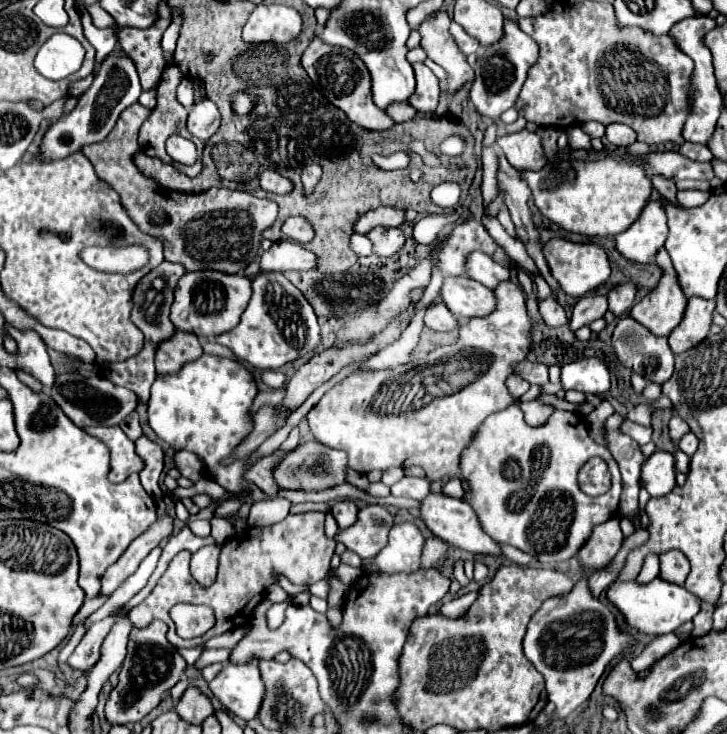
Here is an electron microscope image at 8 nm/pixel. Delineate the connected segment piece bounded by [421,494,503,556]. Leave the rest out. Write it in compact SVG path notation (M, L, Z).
M429 494L427 498L421 500L421 518L437 538L451 544L453 548L459 548L459 550L465 550L471 554L489 554L489 556L503 554L499 544L489 534L483 532L473 508L463 500L457 500L457 498L445 496L445 494Z

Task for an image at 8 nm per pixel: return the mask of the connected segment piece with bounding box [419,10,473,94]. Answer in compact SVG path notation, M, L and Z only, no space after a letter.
M439 10L435 12L435 18L425 20L423 28L419 28L419 34L421 46L425 48L427 56L447 72L443 92L455 94L463 88L467 80L473 80L473 70L467 64L467 58L459 52L455 40L451 38L449 24L451 20L447 12Z

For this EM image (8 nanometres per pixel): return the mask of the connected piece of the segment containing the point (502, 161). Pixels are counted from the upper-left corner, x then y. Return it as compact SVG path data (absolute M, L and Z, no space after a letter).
M499 154L499 170L497 170L497 188L499 194L503 196L503 204L511 214L511 220L515 224L517 236L519 240L525 244L527 254L535 260L535 264L539 266L541 274L545 276L547 284L551 286L553 294L559 292L559 284L555 282L555 278L551 278L547 262L543 258L541 246L537 242L539 238L539 230L535 228L533 220L531 220L531 212L527 208L527 198L531 196L531 188L527 186L527 182L521 178L521 174L511 168L511 164L507 164L507 158L503 154Z

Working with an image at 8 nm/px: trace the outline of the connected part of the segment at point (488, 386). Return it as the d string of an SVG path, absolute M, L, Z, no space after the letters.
M505 280L495 290L497 306L491 316L469 318L459 328L459 340L453 346L435 348L423 362L409 362L385 370L361 370L333 386L307 414L313 438L347 454L349 466L361 474L387 470L391 466L421 466L429 480L459 476L459 454L471 442L473 432L493 412L515 402L505 388L511 364L525 360L531 346L531 318L527 316L525 296L519 284Z

